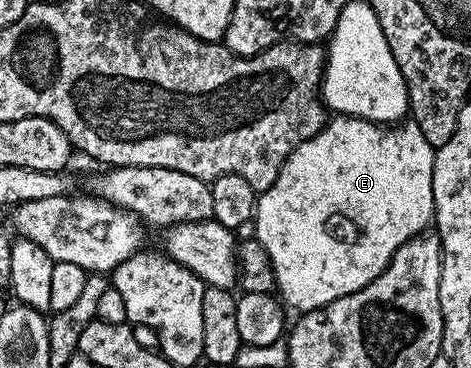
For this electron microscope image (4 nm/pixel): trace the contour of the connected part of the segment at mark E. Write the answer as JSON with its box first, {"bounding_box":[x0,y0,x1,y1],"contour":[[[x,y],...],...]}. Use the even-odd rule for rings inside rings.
{"bounding_box":[252,117,436,313],"contour":[[[334,117],[327,122],[321,131],[317,131],[311,139],[301,143],[282,162],[282,168],[276,177],[276,181],[267,191],[258,195],[258,206],[254,209],[252,220],[252,228],[254,227],[252,235],[266,250],[266,256],[270,259],[270,267],[274,270],[277,294],[287,308],[295,307],[295,312],[298,313],[314,311],[316,308],[328,305],[340,297],[364,289],[372,280],[380,277],[380,273],[384,273],[384,269],[392,261],[392,257],[396,253],[396,249],[400,249],[400,245],[404,245],[408,240],[415,239],[416,236],[423,234],[433,224],[432,169],[434,168],[435,150],[436,148],[432,144],[424,141],[424,133],[420,133],[420,129],[413,121],[403,122],[391,129],[386,125],[370,123],[367,119]]]}

